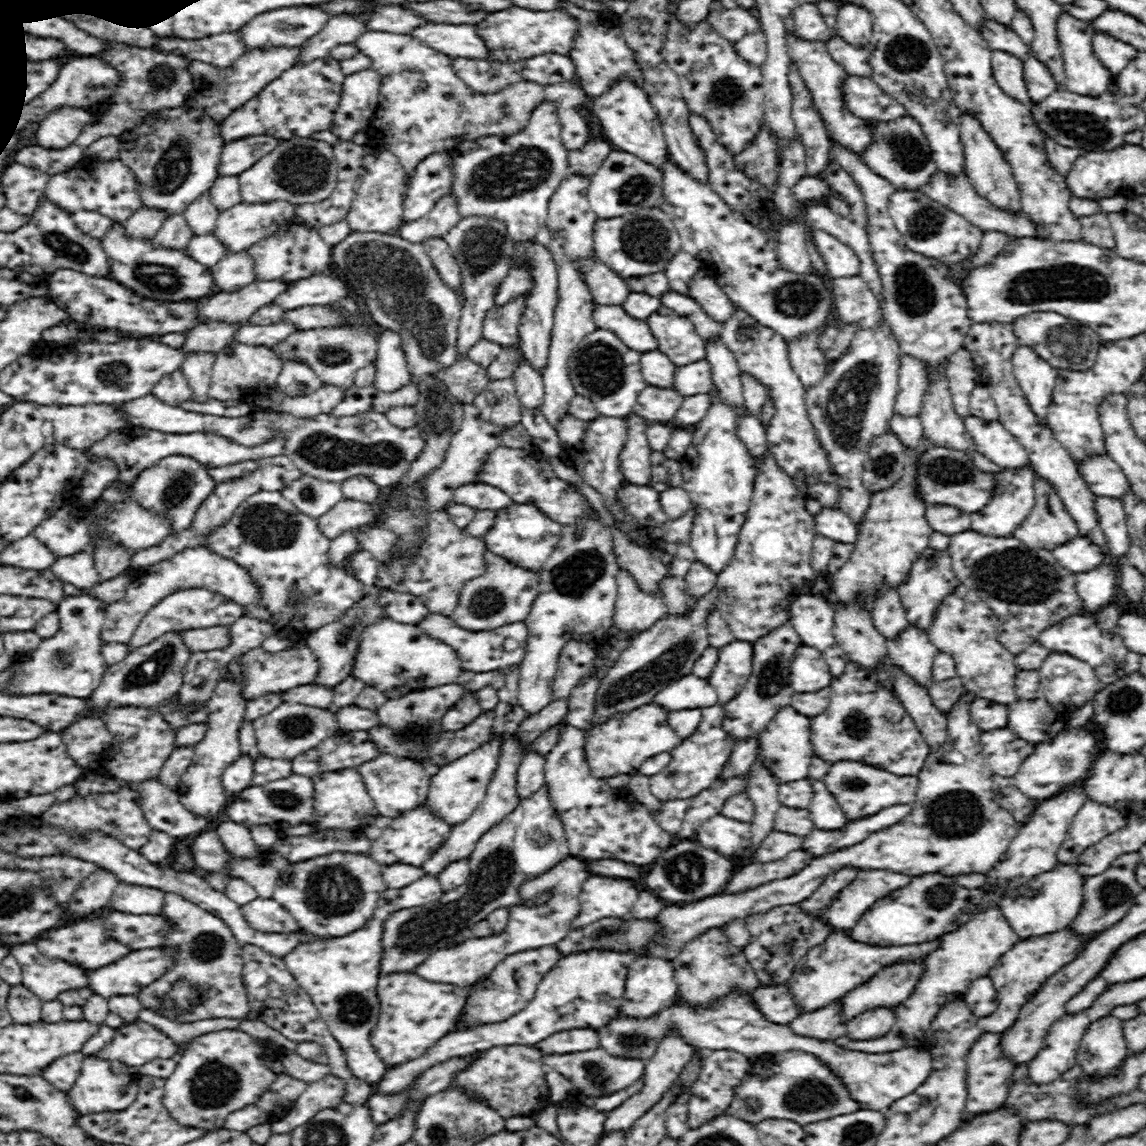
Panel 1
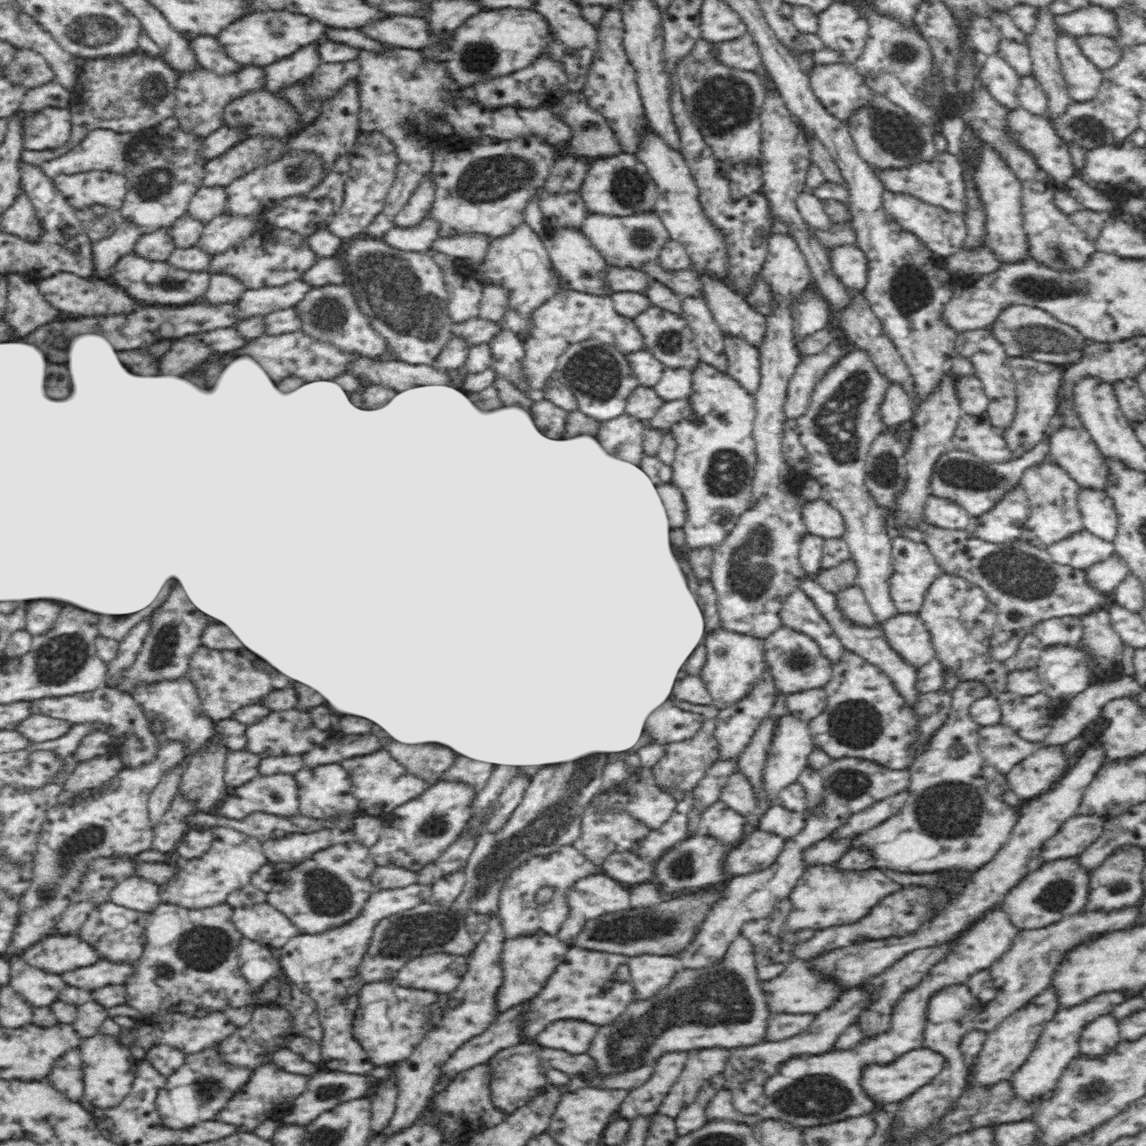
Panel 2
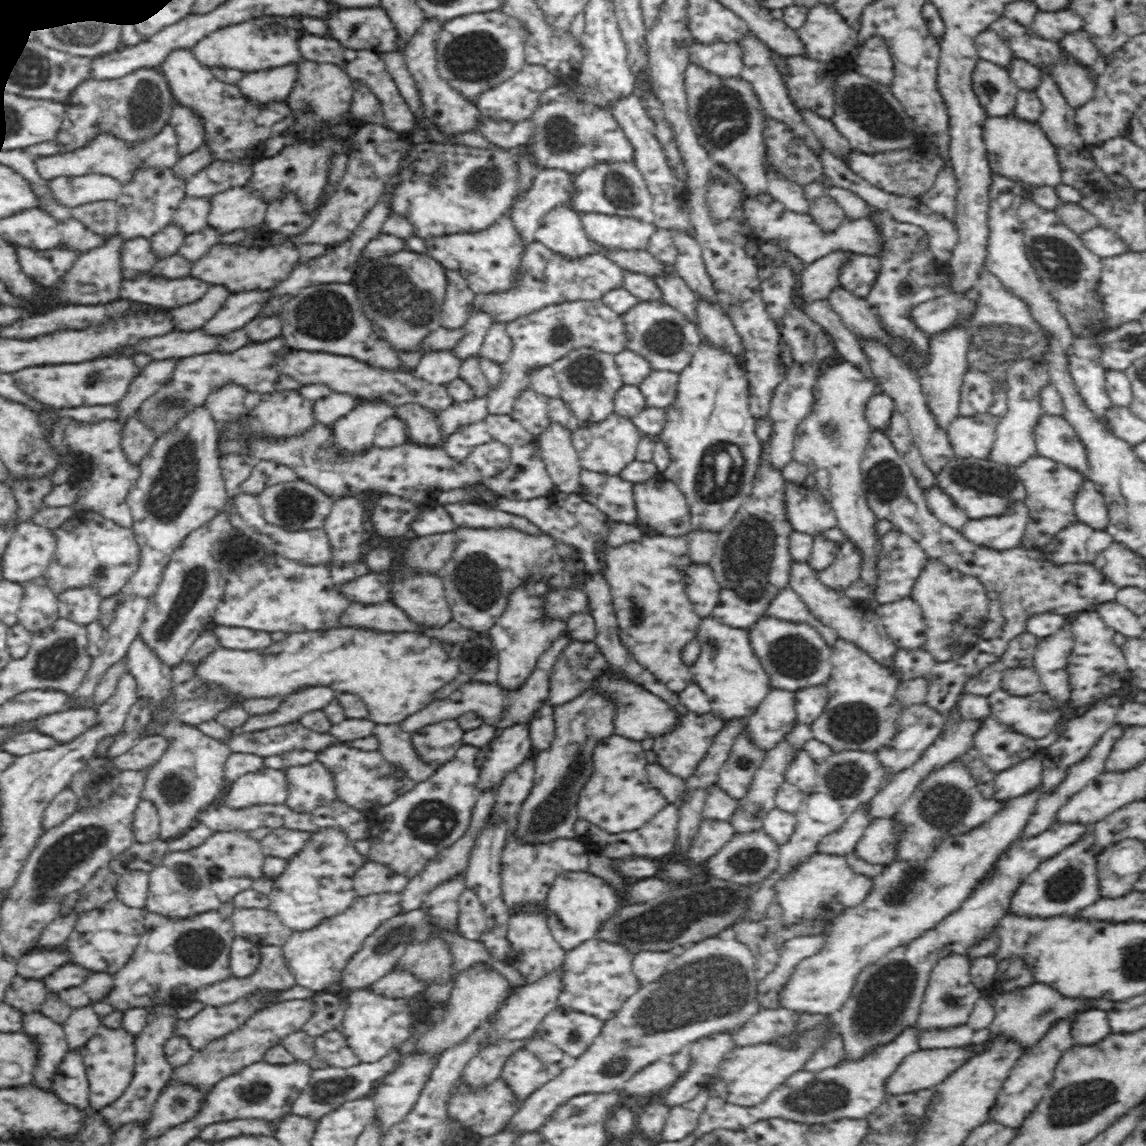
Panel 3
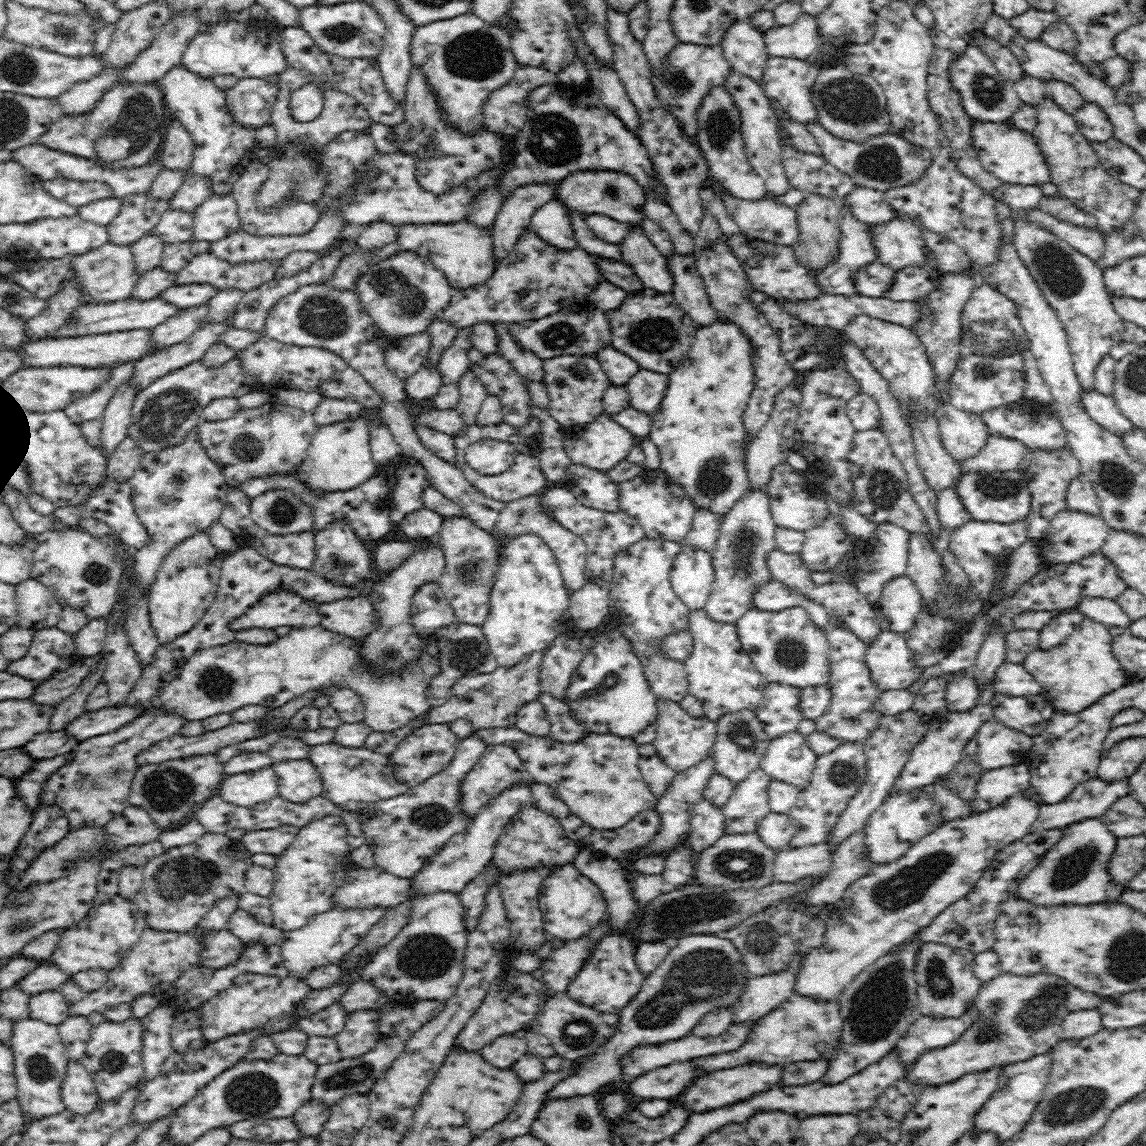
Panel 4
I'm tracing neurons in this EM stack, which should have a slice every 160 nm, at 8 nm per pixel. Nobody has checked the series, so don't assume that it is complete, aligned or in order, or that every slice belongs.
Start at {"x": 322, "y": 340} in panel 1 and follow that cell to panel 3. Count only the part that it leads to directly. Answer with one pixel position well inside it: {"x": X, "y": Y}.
{"x": 252, "y": 367}

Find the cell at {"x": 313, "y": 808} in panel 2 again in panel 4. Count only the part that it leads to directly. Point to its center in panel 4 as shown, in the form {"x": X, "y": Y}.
{"x": 299, "y": 781}

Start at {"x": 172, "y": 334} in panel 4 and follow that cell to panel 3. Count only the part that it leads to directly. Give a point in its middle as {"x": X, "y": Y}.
{"x": 193, "y": 317}

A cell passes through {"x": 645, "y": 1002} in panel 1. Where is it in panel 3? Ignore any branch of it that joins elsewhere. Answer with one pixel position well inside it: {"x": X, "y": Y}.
{"x": 649, "y": 966}

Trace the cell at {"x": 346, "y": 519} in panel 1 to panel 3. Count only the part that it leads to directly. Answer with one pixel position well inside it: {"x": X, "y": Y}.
{"x": 311, "y": 547}

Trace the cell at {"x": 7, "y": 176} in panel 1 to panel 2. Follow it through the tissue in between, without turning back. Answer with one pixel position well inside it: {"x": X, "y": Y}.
{"x": 21, "y": 220}

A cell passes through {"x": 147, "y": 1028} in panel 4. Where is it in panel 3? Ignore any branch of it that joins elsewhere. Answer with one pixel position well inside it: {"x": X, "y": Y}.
{"x": 153, "y": 1073}

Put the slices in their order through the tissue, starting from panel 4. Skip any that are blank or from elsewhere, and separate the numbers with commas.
4, 3, 2, 1

